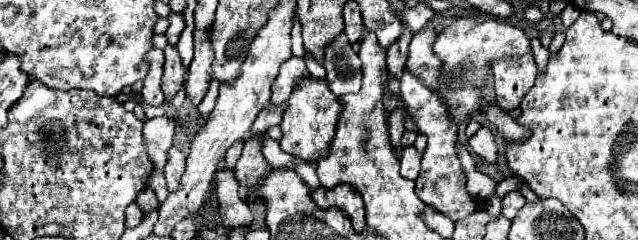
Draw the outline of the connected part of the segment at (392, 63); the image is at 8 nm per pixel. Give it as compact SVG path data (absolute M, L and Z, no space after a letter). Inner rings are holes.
M404 25L404 35L402 35L394 45L390 45L390 49L388 49L386 67L388 67L388 75L390 75L390 79L400 79L400 77L402 77L410 39L412 39L412 31L410 31L408 25Z

